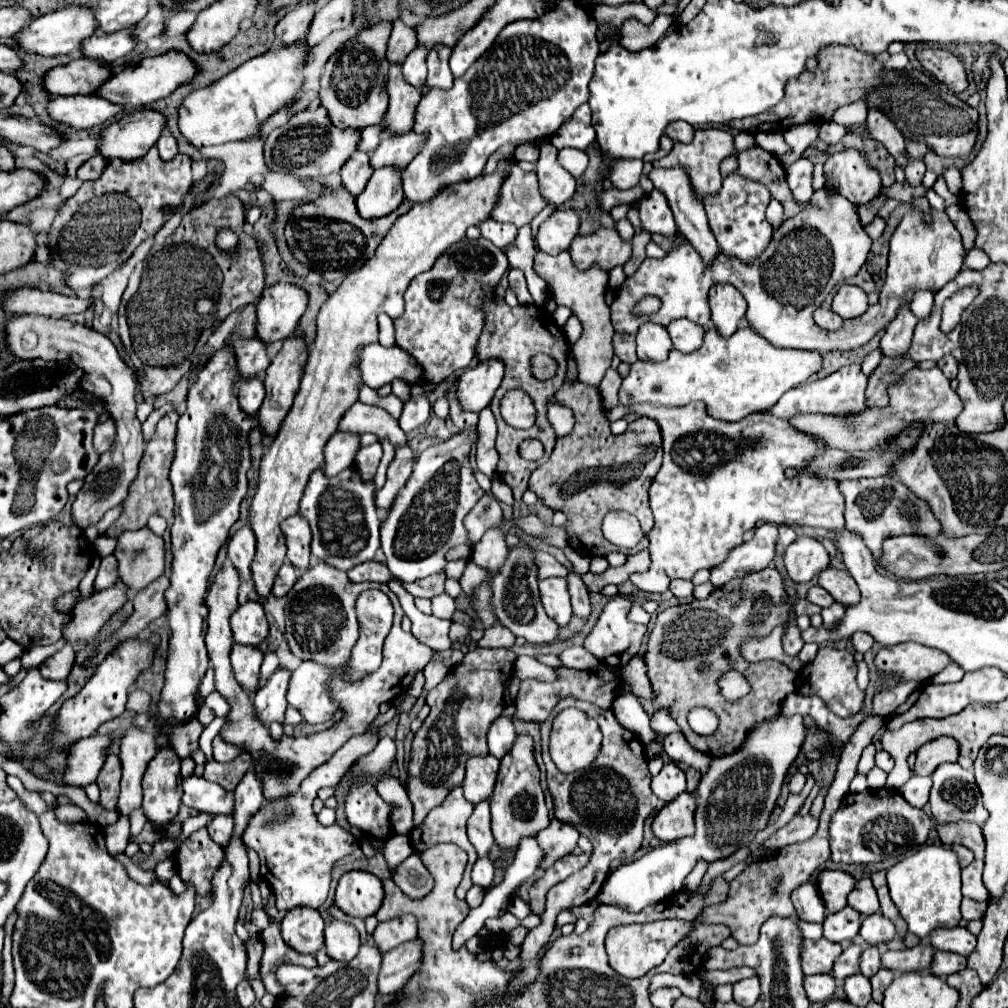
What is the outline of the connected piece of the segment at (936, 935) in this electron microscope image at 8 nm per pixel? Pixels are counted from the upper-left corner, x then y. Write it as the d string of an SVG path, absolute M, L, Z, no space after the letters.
M963 926L933 930L929 934L929 942L933 944L935 950L949 950L961 956L969 956L975 948L975 936Z

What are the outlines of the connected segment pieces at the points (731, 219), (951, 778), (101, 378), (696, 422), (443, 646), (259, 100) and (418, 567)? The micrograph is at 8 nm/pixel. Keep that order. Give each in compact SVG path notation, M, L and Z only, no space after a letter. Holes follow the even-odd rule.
M737 170L723 178L723 188L717 196L705 198L705 212L709 218L709 228L715 234L721 254L737 258L743 264L753 264L767 248L771 240L771 224L765 218L765 210L771 202L771 192L763 182L741 176Z
M957 762L955 764L943 764L933 772L933 786L931 786L929 804L931 804L931 812L933 812L933 818L937 824L967 820L967 822L983 826L985 820L989 818L989 812L985 810L983 800L981 800L981 792L975 784L973 772L963 770Z
M15 316L7 324L7 344L9 350L23 360L43 358L43 360L65 360L71 358L79 368L83 368L85 376L81 380L83 392L89 396L97 396L103 402L103 408L111 416L117 428L117 436L113 446L101 454L97 466L85 478L83 488L79 490L73 502L73 522L79 528L89 528L97 524L107 510L121 504L127 496L127 488L137 476L137 466L143 456L143 434L141 422L135 416L135 376L133 370L121 360L115 344L95 332L93 328L73 324L67 318L45 318L45 316Z
M693 402L679 408L636 404L624 407L619 404L605 409L610 423L629 413L649 416L659 422L663 434L663 466L657 472L649 488L649 506L655 516L655 526L647 534L651 566L647 572L635 572L630 581L643 592L663 594L669 590L669 584L677 578L691 580L699 568L715 568L725 560L729 548L741 544L743 534L749 528L755 528L759 522L765 524L785 524L785 526L813 526L827 528L831 532L845 530L844 498L839 490L839 480L819 478L809 472L809 460L817 458L825 444L819 444L815 436L795 430L787 420L771 416L769 412L753 412L739 422L725 422L711 418L703 402ZM795 468L795 478L787 478L785 470Z
M393 580L393 584L389 584L389 588L397 594L405 614L413 622L411 632L417 636L417 640L427 644L431 650L439 650L439 652L449 650L451 648L451 638L449 638L451 620L441 620L441 618L419 612L413 604L413 596L409 596L409 592L405 592L397 580Z
M305 40L295 42L295 44L271 46L263 56L251 58L249 62L241 64L239 68L235 68L233 72L229 72L227 76L223 76L221 80L211 84L209 88L191 92L179 108L179 130L181 130L181 134L197 148L235 142L235 140L247 140L247 138L257 136L261 124L269 116L273 116L275 112L287 110L297 102L297 98L301 94L301 88L303 88L303 82L305 82L305 76L303 76L301 68L305 66L305 60L307 60L309 54L311 54L311 48L307 46Z
M463 428L449 440L427 448L415 460L409 482L399 492L397 504L393 504L389 516L381 524L381 548L393 576L415 582L437 574L447 564L445 552L457 544L467 544L463 518L485 494L475 478L467 478L471 476L469 452L477 438L477 428Z

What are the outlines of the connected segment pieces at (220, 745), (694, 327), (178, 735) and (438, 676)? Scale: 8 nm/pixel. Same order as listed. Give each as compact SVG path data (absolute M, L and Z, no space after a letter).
M217 736L213 740L213 758L217 762L231 762L235 760L237 756L241 754L241 748L237 744L231 744L231 742L225 742L221 736Z
M679 318L679 320L673 320L669 326L667 326L667 332L671 334L671 340L673 340L673 346L681 352L693 352L695 348L701 346L701 340L703 340L703 328L687 318Z
M191 718L185 724L177 724L177 726L167 728L167 734L171 736L171 742L181 758L191 758L191 754L199 750L201 732L203 732L203 726L197 718Z
M433 654L433 658L429 660L429 664L423 670L423 674L425 674L425 688L423 688L423 692L429 692L431 688L435 688L445 678L445 672L449 672L449 666L445 666L443 660L439 660Z

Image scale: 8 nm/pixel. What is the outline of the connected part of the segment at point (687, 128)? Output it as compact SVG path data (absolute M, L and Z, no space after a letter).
M673 122L667 130L665 130L665 134L671 138L671 140L675 140L675 142L689 142L689 140L693 140L693 126L691 124L685 124L685 122Z

